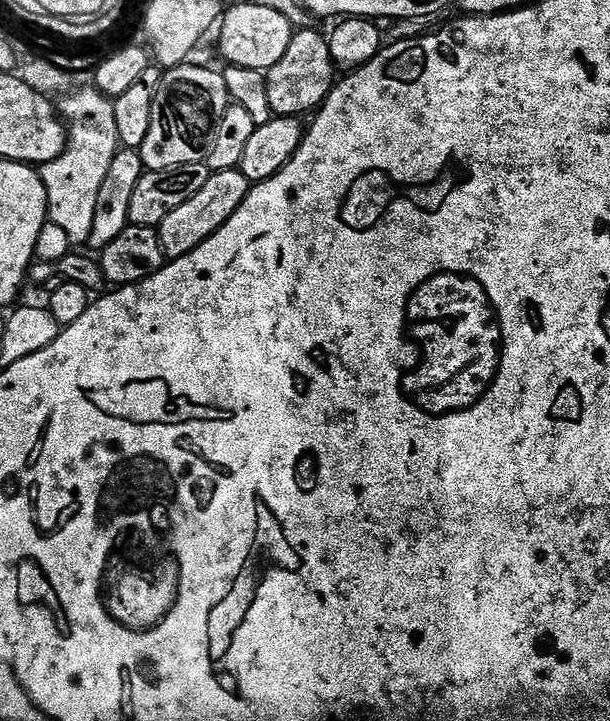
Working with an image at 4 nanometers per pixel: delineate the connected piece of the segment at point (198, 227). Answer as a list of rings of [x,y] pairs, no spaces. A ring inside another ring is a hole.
[[[239,168],[213,172],[206,186],[202,186],[194,198],[189,198],[184,205],[178,206],[178,210],[173,210],[167,218],[162,218],[158,231],[165,257],[169,261],[177,260],[202,246],[202,242],[211,238],[232,217],[234,210],[242,206],[249,187],[247,178],[240,173]]]

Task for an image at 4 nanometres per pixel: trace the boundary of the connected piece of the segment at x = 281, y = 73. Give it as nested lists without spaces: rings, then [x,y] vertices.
[[[307,26],[293,31],[290,46],[286,46],[286,54],[282,54],[280,61],[266,73],[266,91],[270,94],[270,110],[273,116],[300,118],[303,117],[303,112],[315,113],[324,99],[332,93],[338,69],[330,58],[327,35],[323,31],[315,32],[313,28]]]

